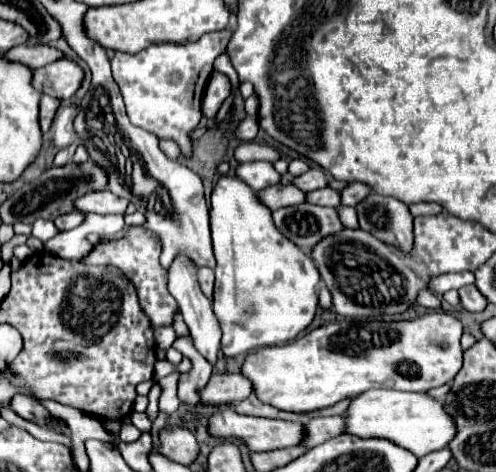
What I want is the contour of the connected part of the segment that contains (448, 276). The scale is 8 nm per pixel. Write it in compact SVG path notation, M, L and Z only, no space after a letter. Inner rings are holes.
M463 271L463 273L443 273L443 275L431 279L429 289L431 291L439 291L439 295L443 295L449 289L461 289L467 283L475 283L475 275L471 271Z

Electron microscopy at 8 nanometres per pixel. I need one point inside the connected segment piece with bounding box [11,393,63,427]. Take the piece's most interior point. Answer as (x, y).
(30, 409)

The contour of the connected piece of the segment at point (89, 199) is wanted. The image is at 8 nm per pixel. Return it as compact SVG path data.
M95 191L95 193L87 193L85 197L79 197L75 201L77 209L81 209L83 213L125 213L129 199L117 197L111 191Z

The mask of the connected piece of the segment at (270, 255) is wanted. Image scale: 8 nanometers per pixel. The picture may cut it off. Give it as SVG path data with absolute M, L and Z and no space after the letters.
M223 175L211 193L211 237L217 257L215 267L215 299L213 311L219 319L223 341L221 353L225 357L235 357L251 349L281 345L295 339L311 321L317 309L317 285L319 271L309 255L305 255L295 243L287 241L279 229L275 229L271 211L263 205L257 193L243 183L239 177Z

